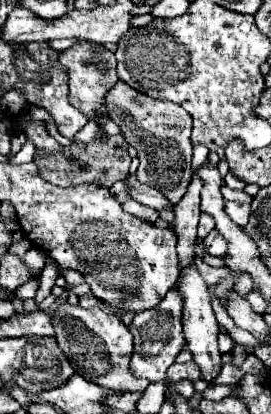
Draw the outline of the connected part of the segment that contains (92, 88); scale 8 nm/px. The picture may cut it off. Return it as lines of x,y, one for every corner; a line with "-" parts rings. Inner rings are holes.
78,42
76,46
72,46
70,50
60,54
60,62
68,66
68,76
70,76
68,100
70,100
70,104
90,120
98,120
102,116
108,116
106,94
118,82
114,52
100,48
100,46
92,46
90,42

